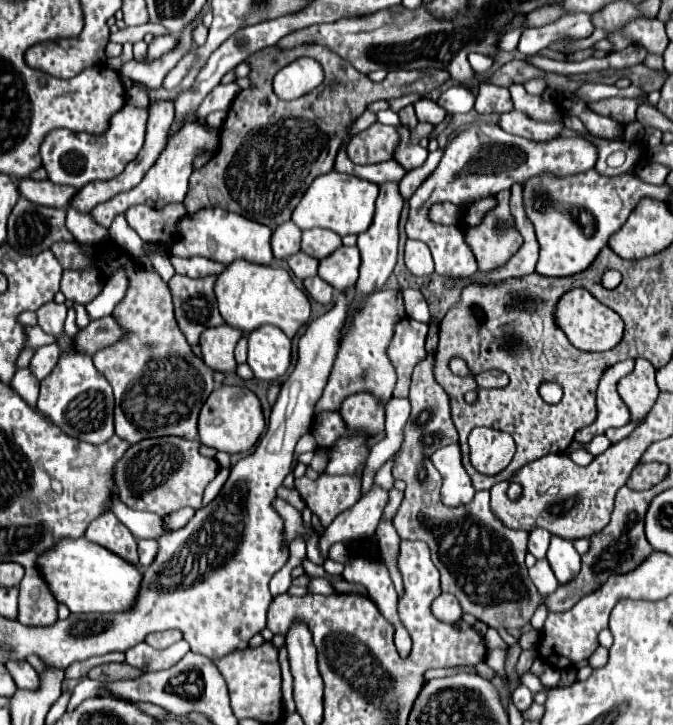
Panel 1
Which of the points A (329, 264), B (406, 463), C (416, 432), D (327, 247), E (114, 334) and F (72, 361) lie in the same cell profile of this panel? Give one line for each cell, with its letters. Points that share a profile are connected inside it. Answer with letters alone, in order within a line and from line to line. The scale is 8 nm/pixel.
A
B C
D
E
F

